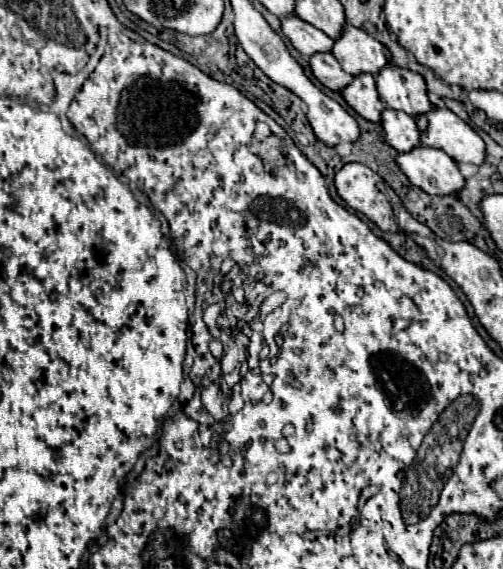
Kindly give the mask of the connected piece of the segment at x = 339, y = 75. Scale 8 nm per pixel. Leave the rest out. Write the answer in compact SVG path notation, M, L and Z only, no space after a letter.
M331 53L311 55L309 65L311 65L313 75L331 91L339 91L343 89L343 85L347 85L347 81L351 81L351 75L339 69L339 63L335 61L335 57L331 57Z

